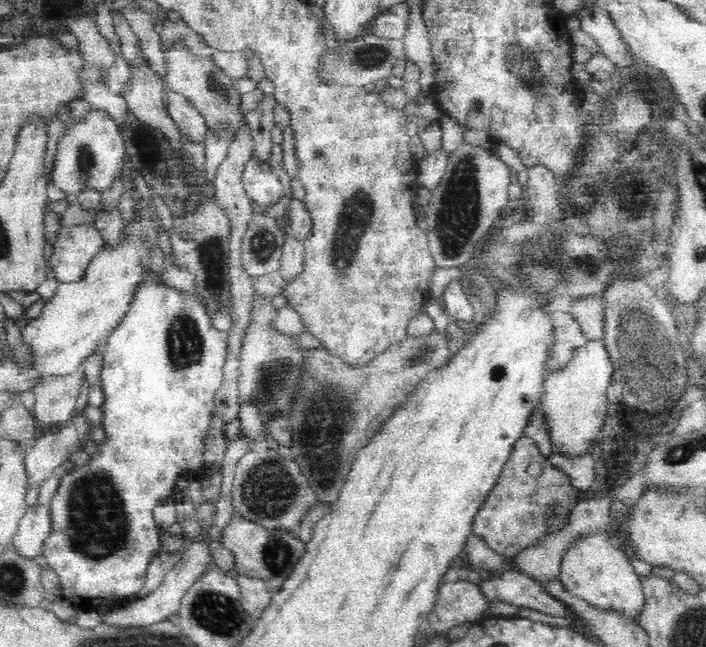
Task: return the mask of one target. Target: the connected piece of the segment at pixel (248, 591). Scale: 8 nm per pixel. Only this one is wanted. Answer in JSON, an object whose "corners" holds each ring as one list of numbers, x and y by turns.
{"corners":[[239,575,236,578,240,589,241,605,253,619,260,618,264,609,270,604,272,592,263,580]]}

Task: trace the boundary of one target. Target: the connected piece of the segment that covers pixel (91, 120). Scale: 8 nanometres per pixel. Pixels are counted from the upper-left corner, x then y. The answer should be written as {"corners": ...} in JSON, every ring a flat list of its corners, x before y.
{"corners":[[91,107,78,120,74,119,58,140,52,164,52,184,68,195,77,195,84,188,108,190,122,176,124,152,125,140,118,123,106,110]]}

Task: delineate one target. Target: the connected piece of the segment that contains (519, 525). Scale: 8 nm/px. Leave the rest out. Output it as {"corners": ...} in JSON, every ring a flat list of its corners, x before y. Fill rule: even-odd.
{"corners":[[520,436,508,463,503,466,498,484,476,514,473,534,481,537,490,550,500,555,507,558,517,555,522,549,544,538,544,510,548,504,555,504,559,512,567,512,570,516,578,499,572,495,572,484,569,482,570,478,542,455,533,440]]}

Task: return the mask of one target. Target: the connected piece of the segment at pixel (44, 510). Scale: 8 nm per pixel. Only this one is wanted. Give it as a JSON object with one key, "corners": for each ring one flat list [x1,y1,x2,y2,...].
{"corners":[[38,502,27,506,26,514,19,520,12,538,20,554,35,558,42,553,46,539,52,534,52,515,48,504]]}

